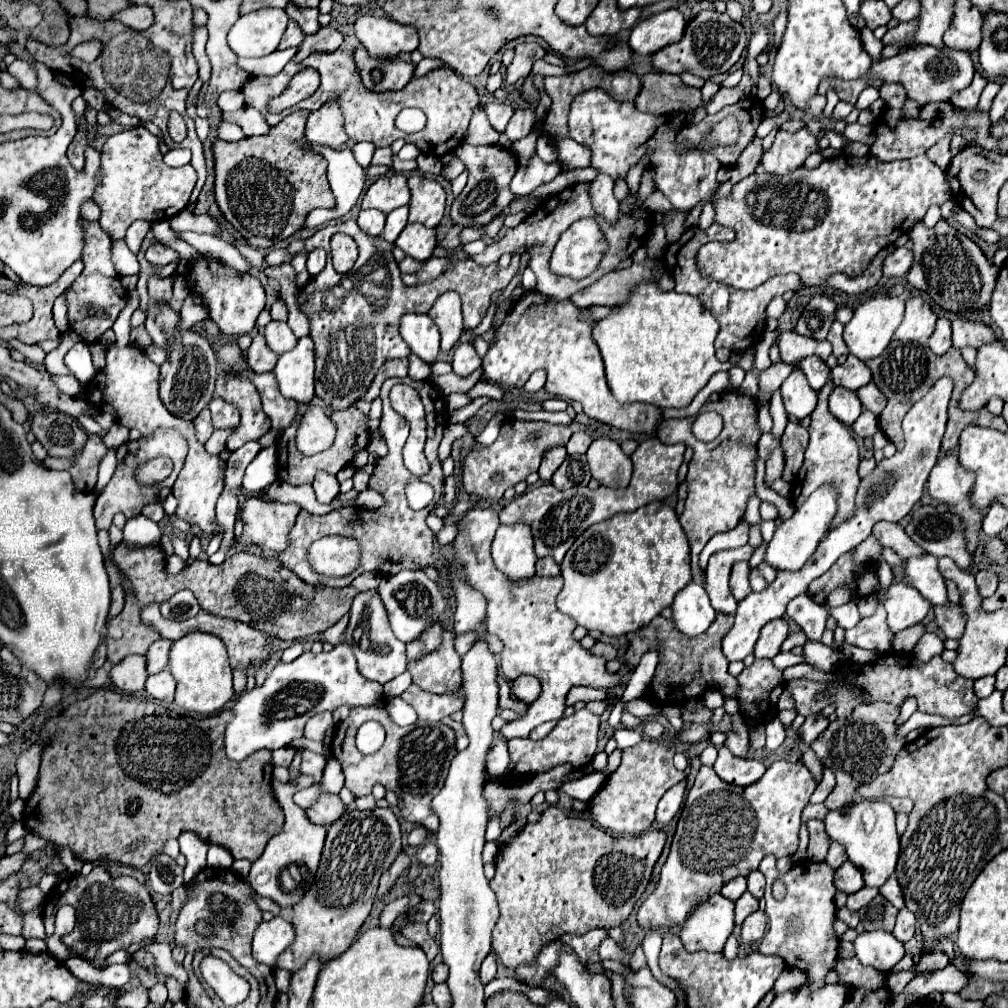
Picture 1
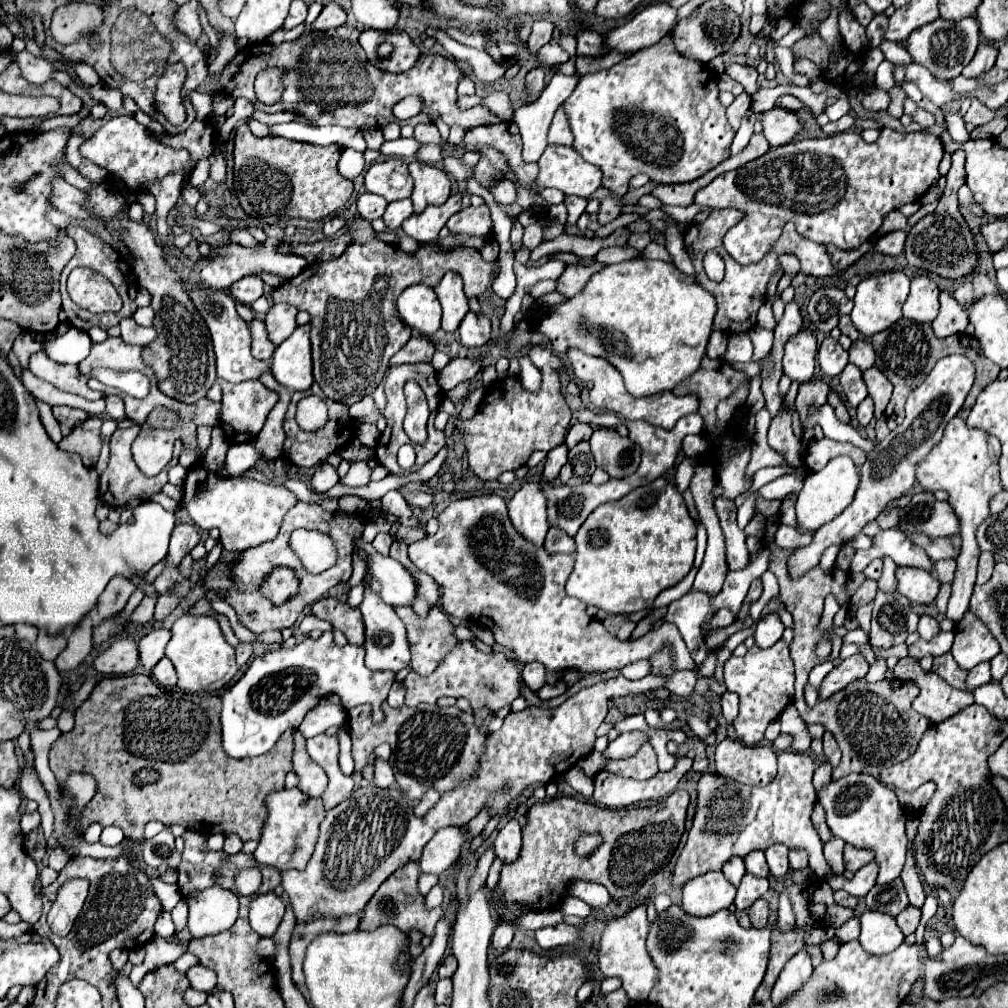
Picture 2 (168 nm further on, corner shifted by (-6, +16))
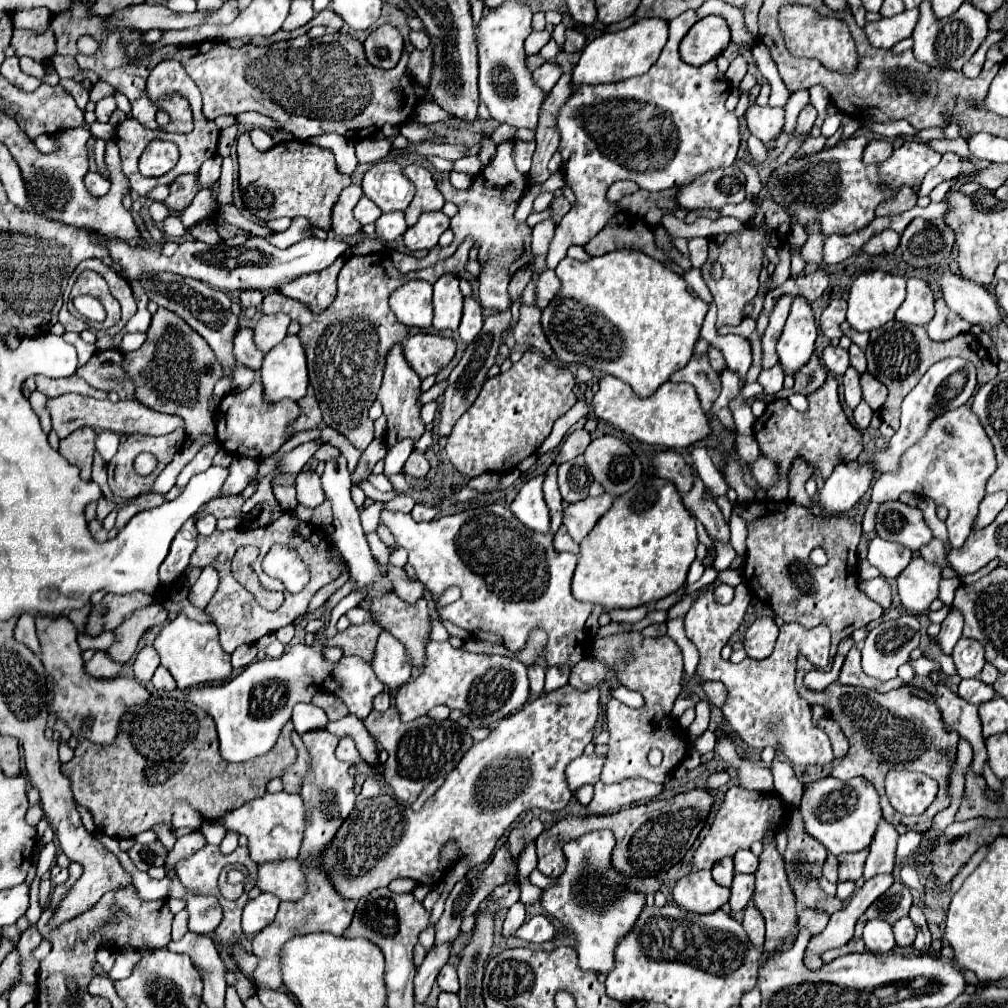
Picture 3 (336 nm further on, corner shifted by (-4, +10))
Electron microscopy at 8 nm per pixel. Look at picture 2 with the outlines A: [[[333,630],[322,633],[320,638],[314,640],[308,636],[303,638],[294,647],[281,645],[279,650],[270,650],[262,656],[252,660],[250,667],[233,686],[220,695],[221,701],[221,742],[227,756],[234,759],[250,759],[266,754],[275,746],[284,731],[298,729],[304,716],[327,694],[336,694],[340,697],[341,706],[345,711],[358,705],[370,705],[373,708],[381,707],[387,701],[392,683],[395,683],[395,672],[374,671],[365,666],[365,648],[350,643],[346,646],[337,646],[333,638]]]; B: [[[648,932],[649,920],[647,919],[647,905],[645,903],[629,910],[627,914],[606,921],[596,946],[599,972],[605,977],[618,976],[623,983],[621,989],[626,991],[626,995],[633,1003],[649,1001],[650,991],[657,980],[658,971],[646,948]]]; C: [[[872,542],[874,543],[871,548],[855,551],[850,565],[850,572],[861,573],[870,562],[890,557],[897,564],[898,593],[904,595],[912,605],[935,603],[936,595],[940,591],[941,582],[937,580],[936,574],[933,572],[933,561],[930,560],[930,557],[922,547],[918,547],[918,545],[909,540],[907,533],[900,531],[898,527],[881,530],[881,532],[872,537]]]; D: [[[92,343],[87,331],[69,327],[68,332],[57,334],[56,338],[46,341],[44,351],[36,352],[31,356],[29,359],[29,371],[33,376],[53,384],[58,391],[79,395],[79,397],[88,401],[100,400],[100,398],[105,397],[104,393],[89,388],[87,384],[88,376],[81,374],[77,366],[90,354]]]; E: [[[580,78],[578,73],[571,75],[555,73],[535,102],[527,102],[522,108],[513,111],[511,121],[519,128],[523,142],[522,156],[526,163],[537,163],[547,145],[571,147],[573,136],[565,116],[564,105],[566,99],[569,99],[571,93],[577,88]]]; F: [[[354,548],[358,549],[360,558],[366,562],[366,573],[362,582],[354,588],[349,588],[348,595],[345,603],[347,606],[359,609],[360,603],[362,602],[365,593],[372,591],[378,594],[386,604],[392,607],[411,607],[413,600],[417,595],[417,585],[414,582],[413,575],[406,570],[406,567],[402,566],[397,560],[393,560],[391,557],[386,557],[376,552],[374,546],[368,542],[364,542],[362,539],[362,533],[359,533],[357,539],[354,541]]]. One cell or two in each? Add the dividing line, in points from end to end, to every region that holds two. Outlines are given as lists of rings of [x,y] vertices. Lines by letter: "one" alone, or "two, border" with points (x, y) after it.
A: one
B: one
C: two, border (897, 567), (922, 567), (932, 572)
D: two, border (42, 351), (53, 361), (76, 365)
E: two, border (563, 106), (554, 113), (549, 124), (546, 132), (547, 144)
F: one

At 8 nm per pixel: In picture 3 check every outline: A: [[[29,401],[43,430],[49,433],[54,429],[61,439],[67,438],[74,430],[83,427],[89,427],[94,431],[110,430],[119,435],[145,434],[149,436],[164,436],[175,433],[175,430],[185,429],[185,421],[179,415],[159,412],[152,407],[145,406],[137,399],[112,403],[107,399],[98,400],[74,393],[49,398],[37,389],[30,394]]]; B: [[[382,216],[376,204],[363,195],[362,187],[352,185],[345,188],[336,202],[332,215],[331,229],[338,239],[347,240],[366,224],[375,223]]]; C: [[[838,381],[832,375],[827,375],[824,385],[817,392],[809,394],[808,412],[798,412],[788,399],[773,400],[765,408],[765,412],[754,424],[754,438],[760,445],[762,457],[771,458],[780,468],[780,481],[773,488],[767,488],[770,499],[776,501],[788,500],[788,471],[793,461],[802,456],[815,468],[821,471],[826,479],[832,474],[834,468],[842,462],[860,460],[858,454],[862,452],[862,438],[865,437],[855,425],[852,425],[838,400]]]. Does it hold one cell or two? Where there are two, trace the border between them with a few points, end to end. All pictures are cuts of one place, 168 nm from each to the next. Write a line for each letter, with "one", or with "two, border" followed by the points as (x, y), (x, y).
A: two, border (49, 398), (46, 404), (53, 428)
B: two, border (363, 195), (355, 203), (352, 211), (353, 217), (362, 226)
C: one

